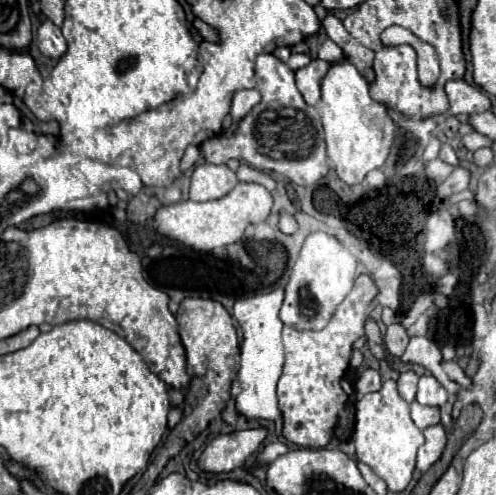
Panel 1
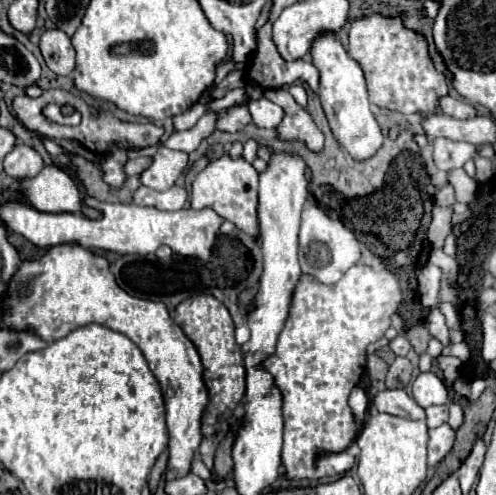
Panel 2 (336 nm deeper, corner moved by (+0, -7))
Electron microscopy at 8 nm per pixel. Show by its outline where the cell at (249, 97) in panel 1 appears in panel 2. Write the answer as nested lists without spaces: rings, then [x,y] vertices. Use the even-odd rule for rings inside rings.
[[[267,97],[251,101],[247,107],[249,107],[249,113],[251,113],[255,127],[273,129],[273,127],[277,127],[277,123],[281,121],[281,115],[283,115],[281,107],[275,105],[273,101],[269,101]]]

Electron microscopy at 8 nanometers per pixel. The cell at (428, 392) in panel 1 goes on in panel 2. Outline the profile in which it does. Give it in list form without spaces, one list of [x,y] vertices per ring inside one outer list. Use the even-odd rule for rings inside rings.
[[[421,373],[413,381],[413,399],[421,407],[431,407],[431,405],[445,405],[449,403],[447,397],[447,387],[445,383],[435,375],[435,373]]]

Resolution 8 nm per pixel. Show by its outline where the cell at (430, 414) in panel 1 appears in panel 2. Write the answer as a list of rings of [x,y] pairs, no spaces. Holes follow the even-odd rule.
[[[447,405],[427,407],[425,413],[427,413],[427,427],[439,427],[439,425],[443,425],[443,423],[447,421],[447,417],[449,417]]]

